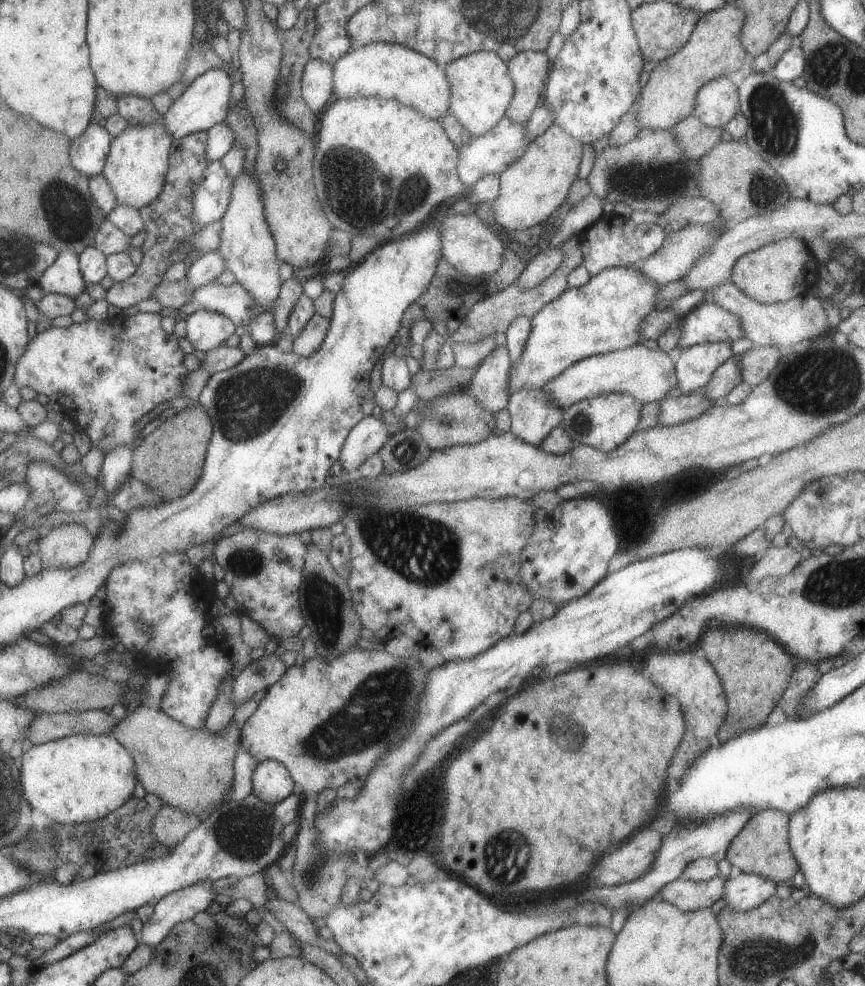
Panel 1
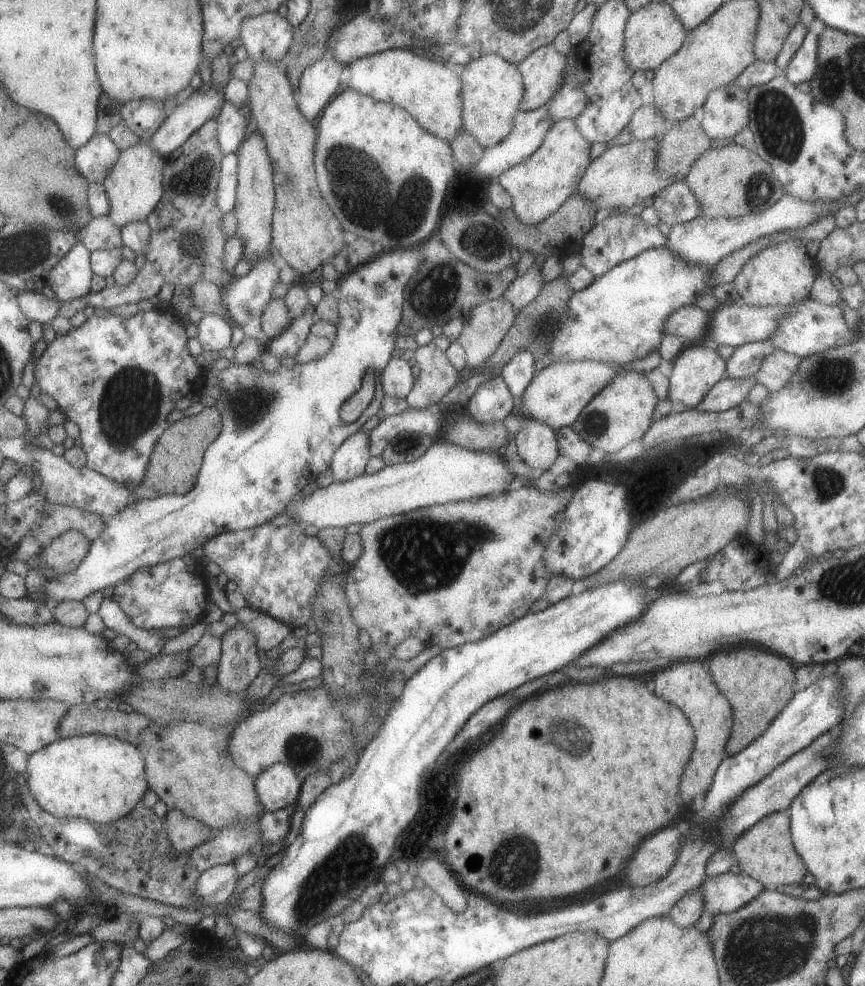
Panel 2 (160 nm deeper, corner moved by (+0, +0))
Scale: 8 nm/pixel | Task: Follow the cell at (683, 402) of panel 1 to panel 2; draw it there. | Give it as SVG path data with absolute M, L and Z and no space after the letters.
M754 375L740 379L725 376L705 393L697 408L705 412L719 412L733 408L746 400L747 393L755 383L757 382Z

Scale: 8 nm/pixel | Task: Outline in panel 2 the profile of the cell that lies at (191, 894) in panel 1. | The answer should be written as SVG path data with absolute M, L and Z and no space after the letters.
M233 863L215 865L204 870L199 875L194 888L198 896L198 903L214 905L227 902L240 876Z

